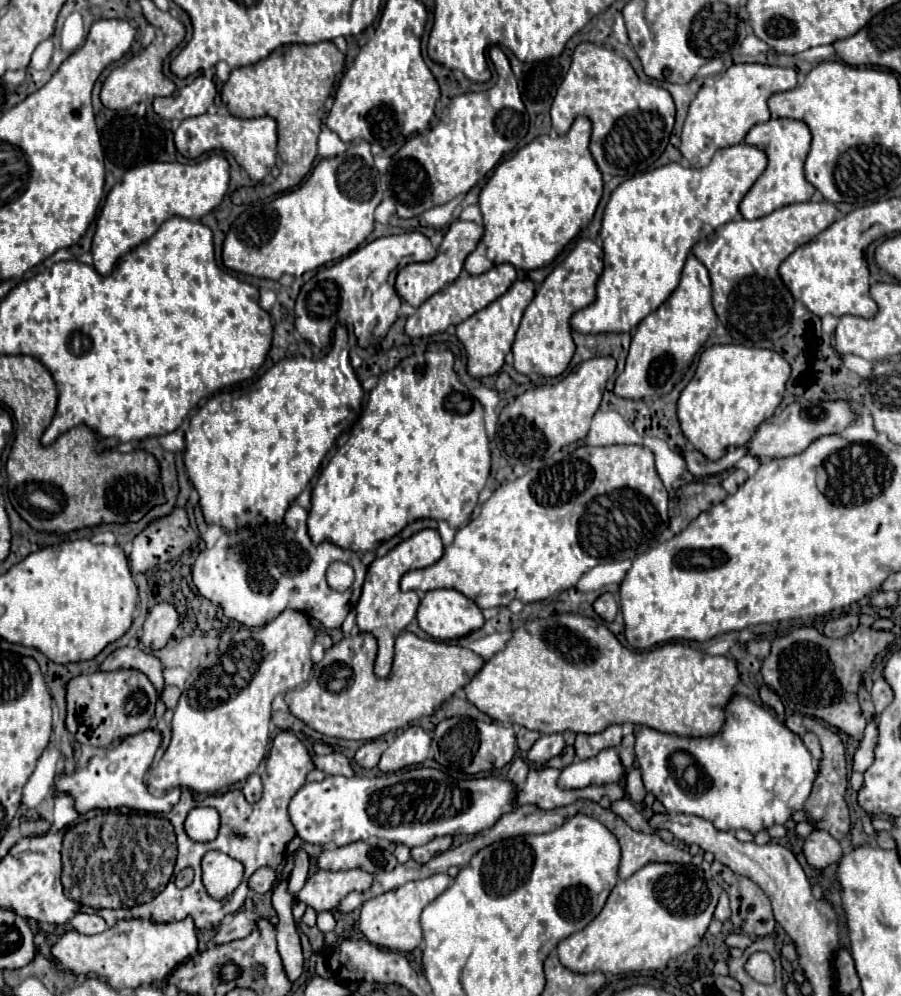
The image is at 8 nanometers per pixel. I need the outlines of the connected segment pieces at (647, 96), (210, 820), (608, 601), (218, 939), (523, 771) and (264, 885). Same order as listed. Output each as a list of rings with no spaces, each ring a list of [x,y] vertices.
[[[582,41],[572,55],[572,65],[558,87],[550,113],[552,127],[558,135],[566,135],[578,115],[588,115],[594,125],[590,151],[600,171],[604,175],[634,177],[646,173],[664,153],[674,127],[676,109],[670,93],[658,85],[640,81],[626,57]]]
[[[194,807],[184,823],[184,829],[194,841],[212,841],[218,833],[220,817],[214,807]]]
[[[602,593],[596,601],[594,601],[594,611],[604,619],[604,621],[614,621],[614,617],[618,615],[618,603],[614,599],[612,593]]]
[[[242,911],[228,915],[228,917],[220,923],[216,935],[212,937],[210,947],[214,947],[214,945],[224,945],[224,943],[230,943],[230,941],[236,941],[236,939],[246,937],[246,935],[254,929],[254,923],[256,923],[256,921],[248,919]]]
[[[514,759],[508,769],[508,781],[512,781],[516,787],[522,787],[528,775],[528,763],[524,759]]]
[[[268,867],[258,869],[258,871],[250,877],[250,881],[248,881],[250,889],[256,891],[256,893],[266,893],[266,891],[270,891],[270,889],[274,887],[274,883],[276,883],[276,875],[274,875],[274,871],[268,869]]]

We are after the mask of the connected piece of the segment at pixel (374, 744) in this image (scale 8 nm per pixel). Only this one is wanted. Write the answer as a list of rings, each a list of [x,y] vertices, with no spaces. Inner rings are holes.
[[[384,739],[366,741],[366,743],[356,751],[354,761],[356,761],[360,767],[364,767],[364,769],[372,769],[372,767],[376,767],[376,763],[378,763],[382,751],[386,749],[386,745],[388,745],[388,743],[386,743]]]

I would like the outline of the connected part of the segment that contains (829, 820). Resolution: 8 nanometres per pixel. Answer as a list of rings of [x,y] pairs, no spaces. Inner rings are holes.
[[[790,715],[786,719],[786,727],[798,735],[804,735],[804,731],[812,731],[818,735],[820,745],[822,745],[822,759],[818,763],[818,777],[814,781],[814,789],[804,805],[806,811],[810,811],[810,819],[816,821],[818,829],[828,831],[834,839],[842,841],[844,835],[850,829],[850,813],[848,813],[848,805],[844,799],[846,787],[848,787],[848,779],[846,779],[846,759],[844,759],[844,745],[840,741],[840,737],[830,731],[828,727],[824,727],[822,723],[818,723],[812,717],[802,717],[802,715]]]

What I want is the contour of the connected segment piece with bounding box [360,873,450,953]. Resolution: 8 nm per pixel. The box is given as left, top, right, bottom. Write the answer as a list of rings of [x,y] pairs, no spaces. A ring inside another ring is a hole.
[[[440,873],[440,875],[430,875],[428,879],[406,883],[398,889],[392,889],[388,893],[368,899],[360,913],[360,931],[374,945],[380,945],[380,947],[386,947],[392,951],[398,949],[402,953],[414,951],[422,941],[420,913],[428,903],[432,903],[432,899],[436,899],[438,895],[442,895],[448,889],[448,883],[450,883],[448,873]]]

